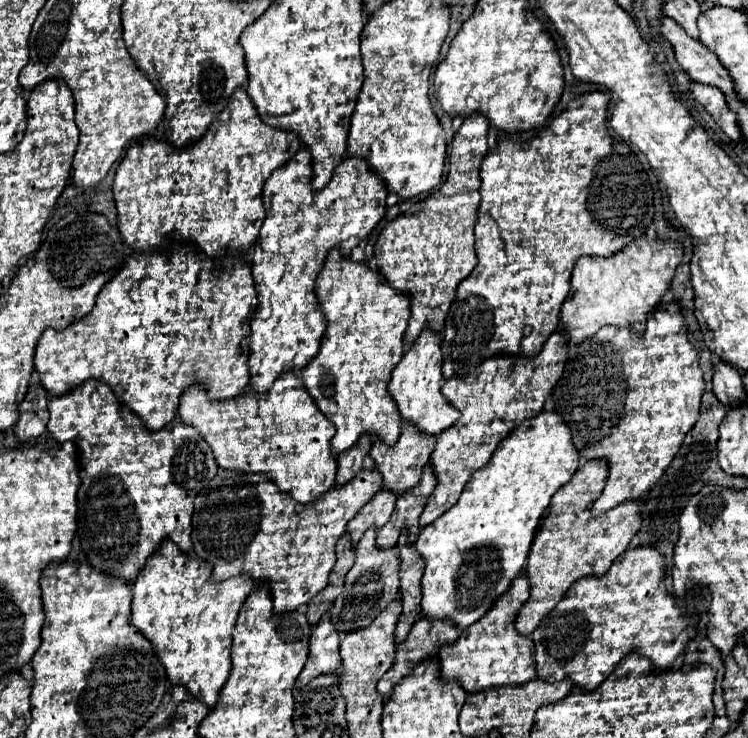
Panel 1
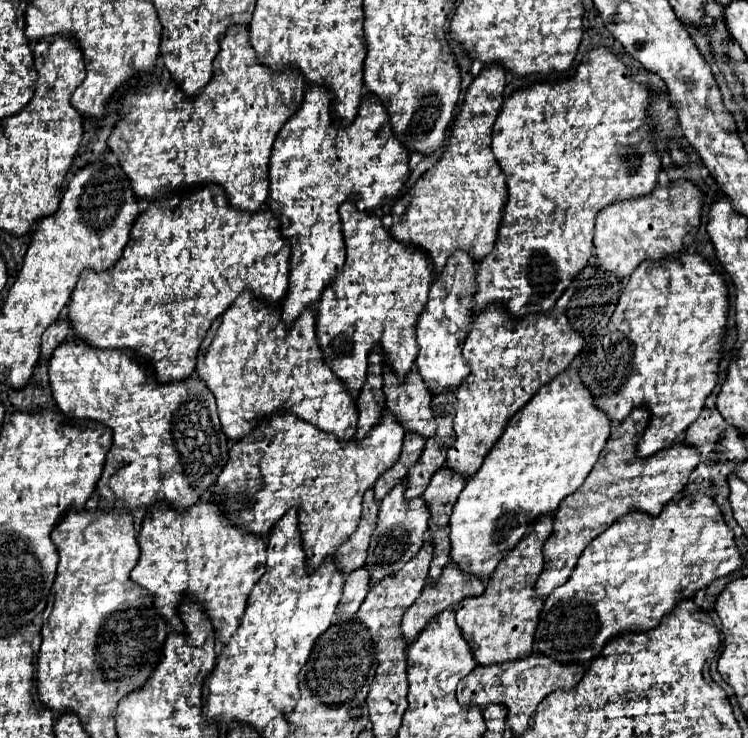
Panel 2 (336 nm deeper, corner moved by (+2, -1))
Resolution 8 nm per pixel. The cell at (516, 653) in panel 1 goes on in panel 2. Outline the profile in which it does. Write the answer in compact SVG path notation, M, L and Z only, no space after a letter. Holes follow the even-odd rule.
M538 518L526 532L526 538L518 542L510 554L502 560L502 566L494 570L486 590L478 598L466 598L456 610L456 622L466 638L478 666L500 666L514 660L522 660L532 654L534 630L538 624L538 610L542 610L544 598L534 596L532 588L538 574L544 568L542 546L552 534L552 518Z

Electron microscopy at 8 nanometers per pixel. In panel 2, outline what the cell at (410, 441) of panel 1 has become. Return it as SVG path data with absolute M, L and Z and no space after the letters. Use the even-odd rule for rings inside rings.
M384 366L384 396L386 396L386 410L392 412L398 424L406 432L416 432L424 440L432 438L436 432L436 422L430 408L430 392L422 386L422 378L418 374L410 374L406 382L394 382Z

